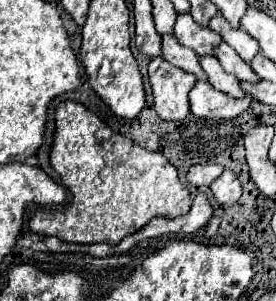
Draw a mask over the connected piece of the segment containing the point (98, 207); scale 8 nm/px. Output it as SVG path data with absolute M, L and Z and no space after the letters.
M62 102L56 108L56 134L54 134L50 164L56 170L56 174L62 178L62 184L70 190L72 200L70 204L58 210L50 208L38 210L30 220L30 230L36 234L56 236L62 242L118 244L124 236L144 228L152 218L156 216L176 218L186 214L192 206L190 190L180 182L178 170L168 162L164 154L150 152L134 144L130 138L112 132L112 128L104 124L94 112L76 102Z

